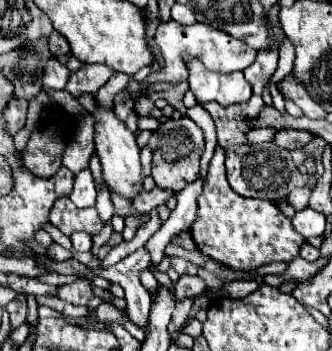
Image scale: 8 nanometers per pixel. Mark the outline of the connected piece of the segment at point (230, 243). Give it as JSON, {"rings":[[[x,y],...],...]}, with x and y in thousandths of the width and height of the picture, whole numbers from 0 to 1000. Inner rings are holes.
{"rings":[[[648,419],[648,442],[630,464],[623,527],[599,556],[599,607],[593,630],[575,641],[575,670],[593,709],[648,738],[654,749],[714,766],[714,772],[768,772],[810,749],[877,749],[901,732],[901,709],[919,681],[883,652],[877,624],[864,624],[828,578],[792,567],[738,567],[690,538],[678,504],[678,425]]]}

